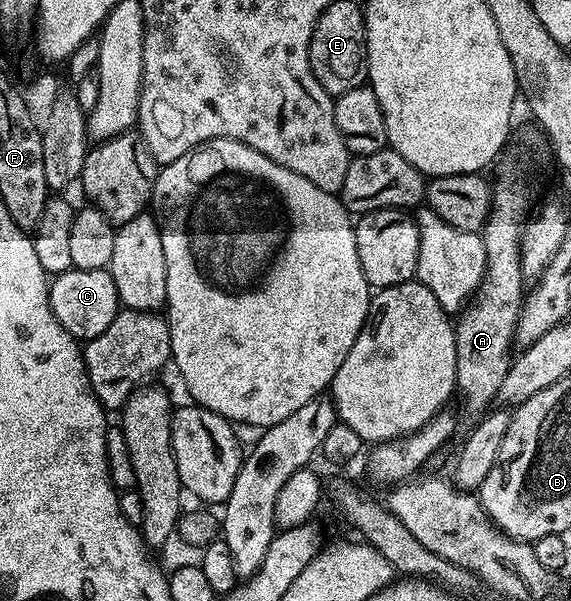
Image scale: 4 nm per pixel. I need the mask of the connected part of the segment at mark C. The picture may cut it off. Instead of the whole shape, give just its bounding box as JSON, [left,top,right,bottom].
[49,268,119,343]

